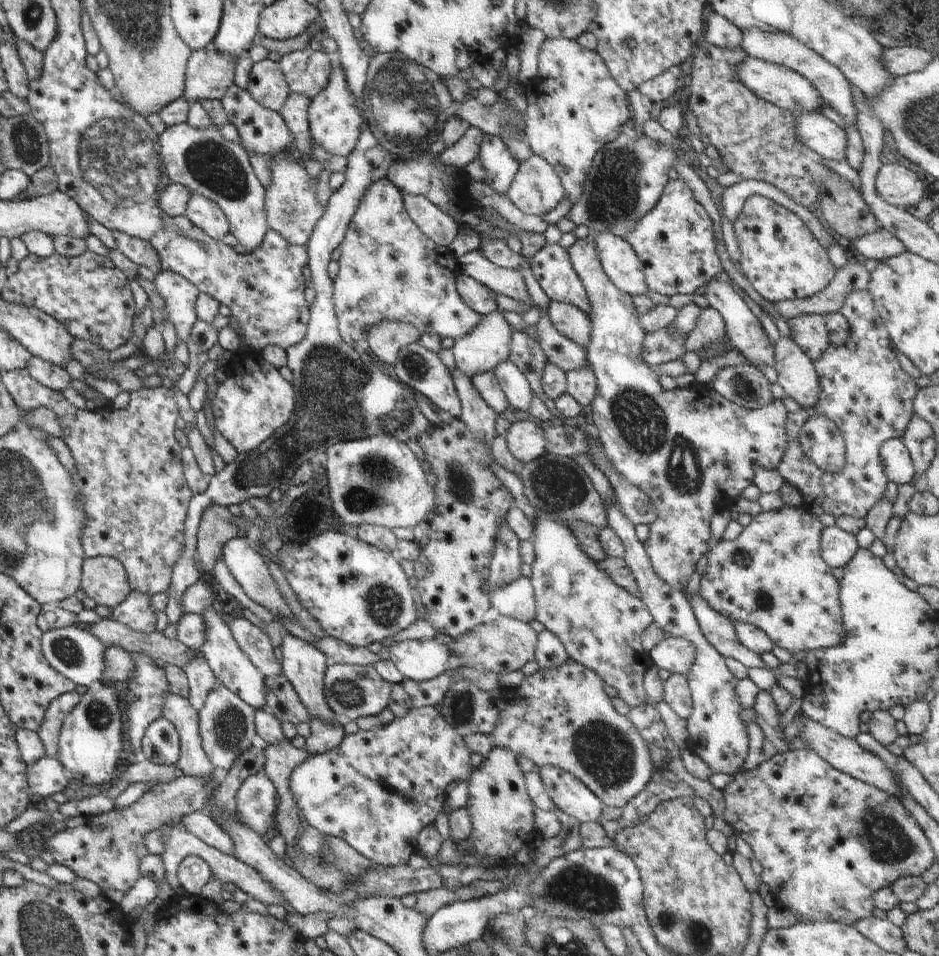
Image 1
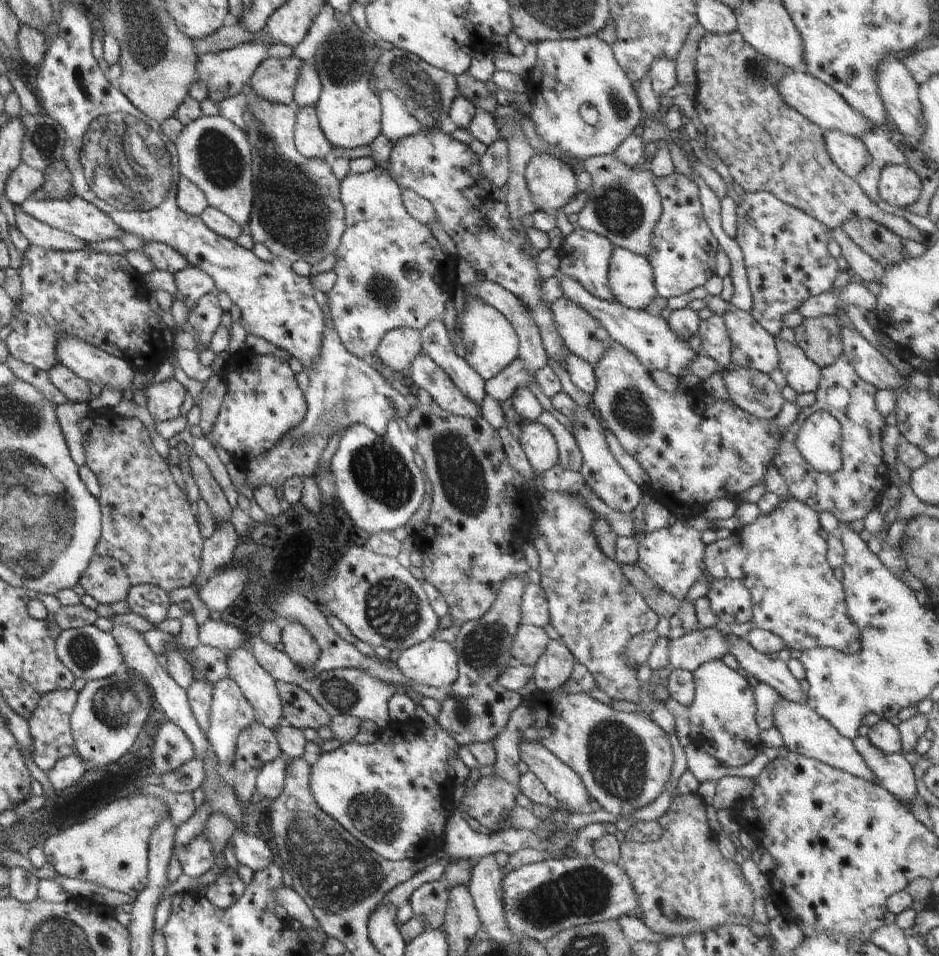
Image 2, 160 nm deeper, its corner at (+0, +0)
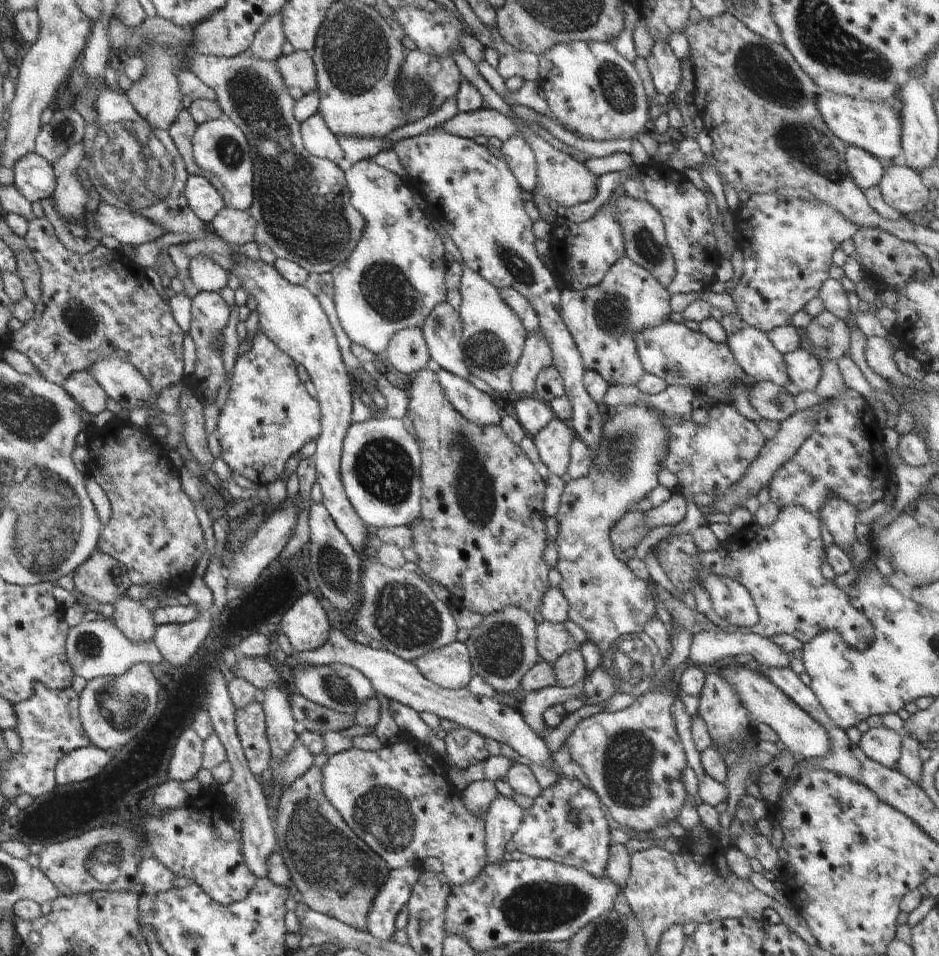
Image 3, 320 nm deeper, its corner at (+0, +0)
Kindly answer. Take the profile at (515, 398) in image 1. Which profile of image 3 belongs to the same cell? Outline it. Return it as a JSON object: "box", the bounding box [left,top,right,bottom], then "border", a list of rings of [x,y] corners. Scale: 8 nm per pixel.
{"box":[514,398,556,438],"border":[[[537,398],[519,399],[514,403],[514,410],[516,410],[518,422],[523,426],[528,436],[532,438],[556,417],[552,409]]]}

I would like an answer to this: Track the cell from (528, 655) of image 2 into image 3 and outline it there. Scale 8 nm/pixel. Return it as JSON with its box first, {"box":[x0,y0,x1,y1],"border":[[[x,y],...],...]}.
{"box":[537,621,580,662],"border":[[[542,621],[537,623],[537,651],[541,660],[553,662],[560,658],[563,654],[570,651],[580,650],[576,640],[563,623],[551,623],[550,621]]]}

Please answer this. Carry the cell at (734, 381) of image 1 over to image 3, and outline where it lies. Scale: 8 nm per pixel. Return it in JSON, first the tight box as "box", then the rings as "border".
{"box":[748,381,796,423],"border":[[[757,381],[748,391],[750,404],[763,419],[781,423],[796,411],[794,396],[770,381]]]}

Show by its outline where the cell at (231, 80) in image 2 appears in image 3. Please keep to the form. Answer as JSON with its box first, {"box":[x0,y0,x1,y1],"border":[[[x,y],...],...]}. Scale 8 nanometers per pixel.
{"box":[248,10,286,60],"border":[[[282,10],[264,21],[248,50],[250,55],[264,60],[276,60],[282,55],[282,44],[286,41],[286,37],[281,16]]]}

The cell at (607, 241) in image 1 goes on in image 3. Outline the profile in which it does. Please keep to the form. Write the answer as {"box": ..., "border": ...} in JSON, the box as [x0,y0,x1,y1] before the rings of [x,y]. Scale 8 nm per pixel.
{"box":[559,256,670,386],"border":[[[624,256],[608,269],[599,285],[579,291],[563,288],[559,311],[586,369],[597,372],[609,386],[635,385],[646,373],[638,356],[636,335],[670,320],[670,295],[649,270]]]}

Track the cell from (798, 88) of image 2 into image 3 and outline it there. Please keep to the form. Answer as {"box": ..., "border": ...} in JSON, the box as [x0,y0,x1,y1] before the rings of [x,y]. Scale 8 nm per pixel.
{"box":[817,88,903,160],"border":[[[818,88],[817,109],[830,130],[846,145],[855,146],[873,154],[878,160],[894,160],[901,152],[901,134],[903,131],[900,108],[895,100],[870,102],[855,99],[832,91]]]}

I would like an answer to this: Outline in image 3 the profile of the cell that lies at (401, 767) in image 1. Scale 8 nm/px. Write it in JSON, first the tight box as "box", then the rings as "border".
{"box":[321,732,487,885],"border":[[[406,732],[402,733],[402,740],[391,745],[384,745],[376,751],[363,751],[355,747],[329,756],[329,760],[321,771],[323,772],[323,791],[331,805],[340,813],[344,822],[361,838],[375,853],[378,853],[391,869],[406,867],[421,868],[425,858],[438,858],[444,866],[446,880],[452,885],[459,885],[478,876],[487,864],[485,820],[467,811],[459,791],[448,778],[448,764],[442,758],[430,754],[428,748]]]}

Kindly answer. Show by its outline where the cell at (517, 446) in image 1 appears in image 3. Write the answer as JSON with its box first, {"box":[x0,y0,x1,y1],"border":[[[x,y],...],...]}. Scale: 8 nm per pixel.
{"box":[532,417,575,478],"border":[[[554,417],[548,426],[532,438],[550,474],[567,478],[567,468],[571,461],[570,445],[575,438],[575,432],[569,424],[558,417]]]}

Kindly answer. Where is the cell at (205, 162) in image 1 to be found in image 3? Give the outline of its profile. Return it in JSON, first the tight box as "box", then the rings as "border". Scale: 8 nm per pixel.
{"box":[192,119,253,211],"border":[[[214,119],[198,125],[192,137],[193,155],[204,178],[215,186],[227,208],[246,211],[253,199],[253,158],[248,139],[230,119]]]}

